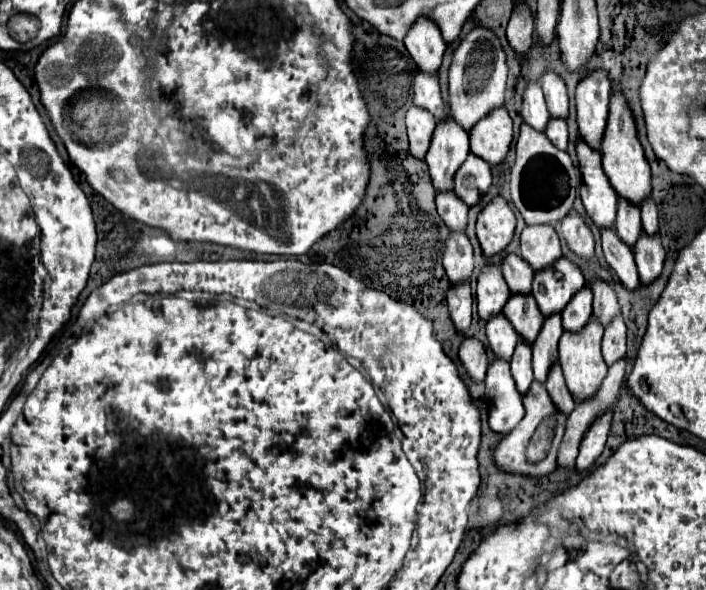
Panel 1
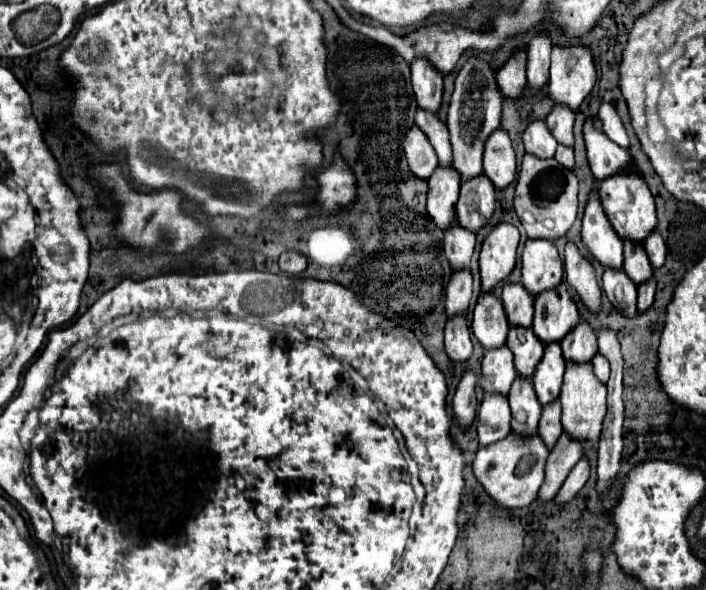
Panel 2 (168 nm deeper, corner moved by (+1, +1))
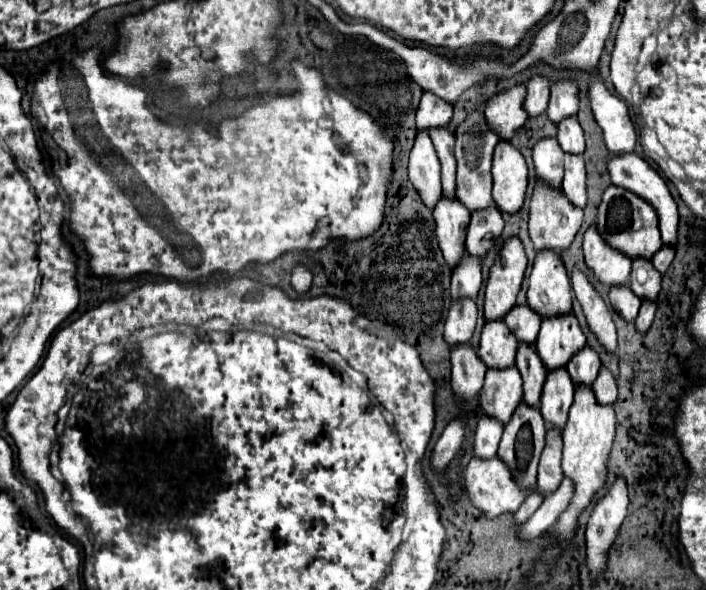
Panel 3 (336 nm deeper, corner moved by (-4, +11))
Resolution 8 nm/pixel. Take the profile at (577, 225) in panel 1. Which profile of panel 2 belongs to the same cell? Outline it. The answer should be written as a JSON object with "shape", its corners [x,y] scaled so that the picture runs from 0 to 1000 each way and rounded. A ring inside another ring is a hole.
{"shape":[[[809,410],[800,417],[800,478],[812,485],[823,512],[840,532],[851,529],[851,492],[846,485],[840,451]]]}

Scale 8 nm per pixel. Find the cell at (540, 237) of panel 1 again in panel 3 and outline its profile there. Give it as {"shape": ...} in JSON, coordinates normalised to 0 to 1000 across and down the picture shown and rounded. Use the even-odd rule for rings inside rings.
{"shape":[[[759,427],[751,461],[748,519],[768,539],[810,525],[810,481],[790,427]]]}

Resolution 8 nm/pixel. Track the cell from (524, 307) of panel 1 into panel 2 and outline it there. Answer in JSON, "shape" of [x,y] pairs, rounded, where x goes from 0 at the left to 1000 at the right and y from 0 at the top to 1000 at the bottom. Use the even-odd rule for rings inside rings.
{"shape":[[[721,559],[718,590],[729,603],[729,624],[738,641],[752,644],[758,634],[758,624],[769,603],[769,586],[755,573],[752,559]]]}

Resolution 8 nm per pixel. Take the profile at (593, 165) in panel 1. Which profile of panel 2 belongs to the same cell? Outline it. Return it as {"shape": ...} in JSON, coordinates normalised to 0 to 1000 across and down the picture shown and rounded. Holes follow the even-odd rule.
{"shape":[[[840,329],[834,349],[829,353],[823,410],[854,454],[882,454],[882,410],[874,407],[874,397],[868,397],[868,390],[863,390],[863,376],[857,376],[857,363],[851,363],[846,329]]]}

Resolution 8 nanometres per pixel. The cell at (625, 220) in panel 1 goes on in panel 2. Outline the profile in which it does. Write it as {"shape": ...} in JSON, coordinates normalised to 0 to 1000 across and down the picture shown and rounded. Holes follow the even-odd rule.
{"shape":[[[885,410],[882,458],[902,485],[916,478],[919,471],[925,471],[925,451],[919,451],[911,417],[897,417],[897,410]]]}

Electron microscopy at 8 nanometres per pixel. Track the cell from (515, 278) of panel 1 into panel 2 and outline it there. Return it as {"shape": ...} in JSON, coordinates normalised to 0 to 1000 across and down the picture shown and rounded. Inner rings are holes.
{"shape":[[[715,481],[710,512],[715,519],[718,546],[727,556],[752,556],[755,549],[755,505],[744,498],[738,481]]]}

